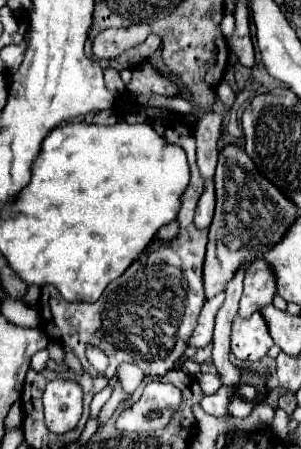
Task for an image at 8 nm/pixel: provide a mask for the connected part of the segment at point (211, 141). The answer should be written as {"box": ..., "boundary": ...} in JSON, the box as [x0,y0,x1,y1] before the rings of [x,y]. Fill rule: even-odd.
{"box":[195,111,223,179],"boundary":[[[205,111],[195,127],[195,139],[197,139],[197,165],[203,175],[203,179],[213,179],[215,165],[217,165],[217,143],[221,137],[221,123],[223,113]]]}

